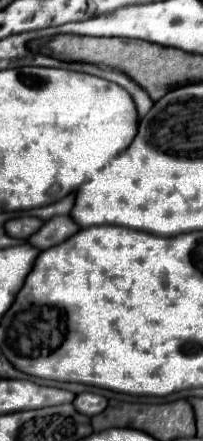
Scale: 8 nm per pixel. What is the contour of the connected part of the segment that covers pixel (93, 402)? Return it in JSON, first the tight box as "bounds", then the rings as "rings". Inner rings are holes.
{"bounds":[73,392,107,416],"rings":[[[83,392],[73,400],[73,406],[77,412],[83,412],[85,416],[95,416],[95,414],[101,414],[105,410],[107,400],[101,394]]]}

